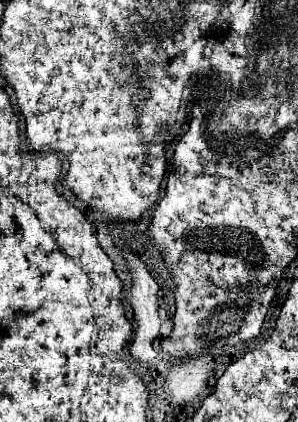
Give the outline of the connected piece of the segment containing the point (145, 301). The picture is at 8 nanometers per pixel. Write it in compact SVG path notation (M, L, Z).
M124 250L126 260L132 268L132 288L128 294L128 302L134 310L136 320L136 334L134 342L130 346L130 354L138 362L150 362L156 358L156 350L152 348L152 342L158 338L160 318L158 318L158 284L146 270L144 262L134 256L132 252Z

